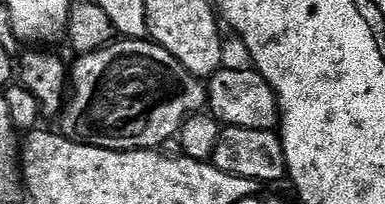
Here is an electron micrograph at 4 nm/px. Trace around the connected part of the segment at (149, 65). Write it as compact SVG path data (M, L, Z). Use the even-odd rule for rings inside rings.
M116 39L111 45L102 47L93 53L85 53L75 58L76 62L70 65L70 92L66 97L66 104L59 114L60 126L59 132L63 136L79 141L81 145L93 145L94 147L102 147L103 149L155 149L159 150L164 147L168 140L175 138L179 134L180 128L191 119L197 116L207 106L208 90L205 82L194 76L190 71L186 71L186 67L182 67L182 63L178 63L178 59L174 59L174 55L170 55L170 51L166 51L161 45L156 44L151 39Z

